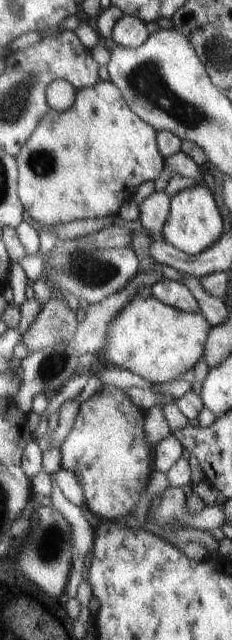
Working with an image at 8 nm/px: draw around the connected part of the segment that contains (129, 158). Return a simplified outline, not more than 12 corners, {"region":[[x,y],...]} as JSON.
{"region":[[109,81],[16,156],[41,226],[118,216],[166,169]]}

